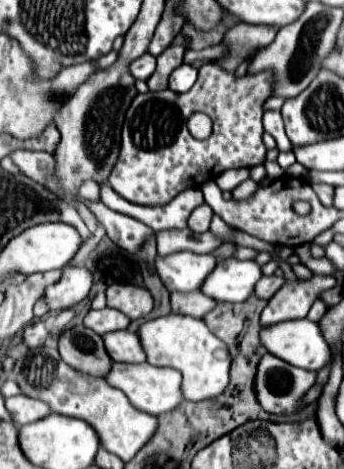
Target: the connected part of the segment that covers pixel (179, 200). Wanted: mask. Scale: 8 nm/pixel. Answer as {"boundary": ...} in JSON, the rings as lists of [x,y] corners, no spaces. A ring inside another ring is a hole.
{"boundary":[[[107,183],[99,185],[99,189],[101,189],[101,201],[109,209],[135,217],[147,227],[151,227],[153,231],[185,229],[191,211],[203,203],[203,195],[199,189],[187,189],[179,193],[171,203],[161,205],[161,207],[143,207],[143,205],[129,203],[123,197],[119,197]]]}

